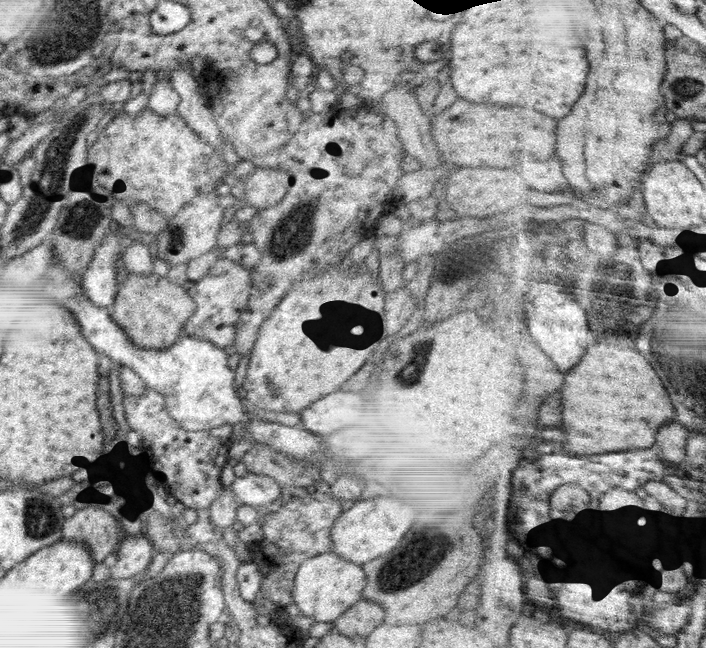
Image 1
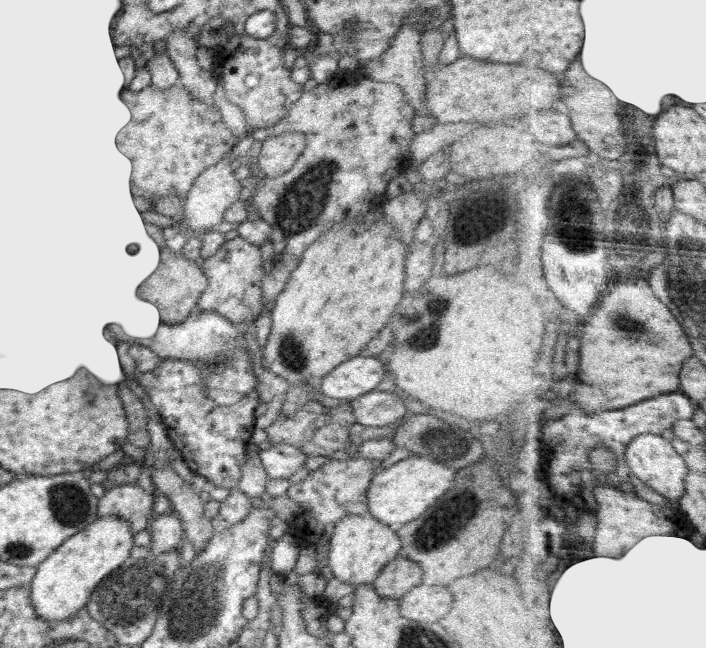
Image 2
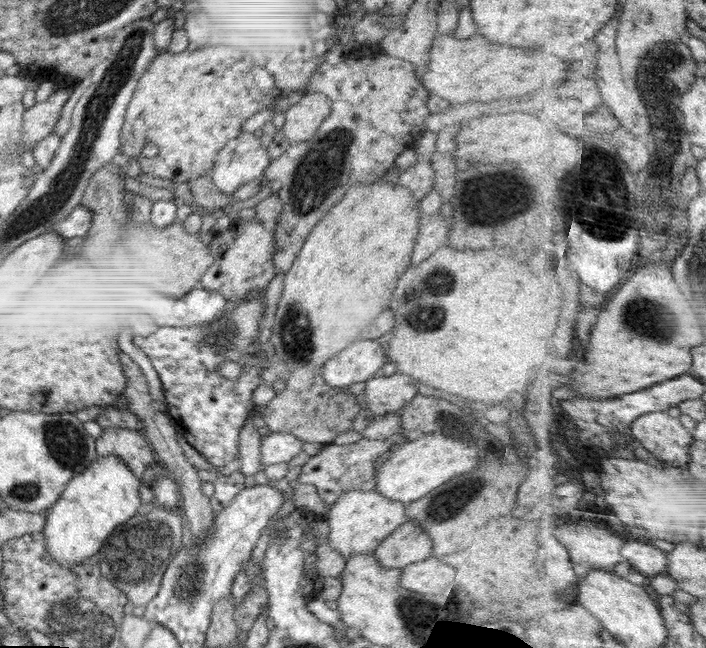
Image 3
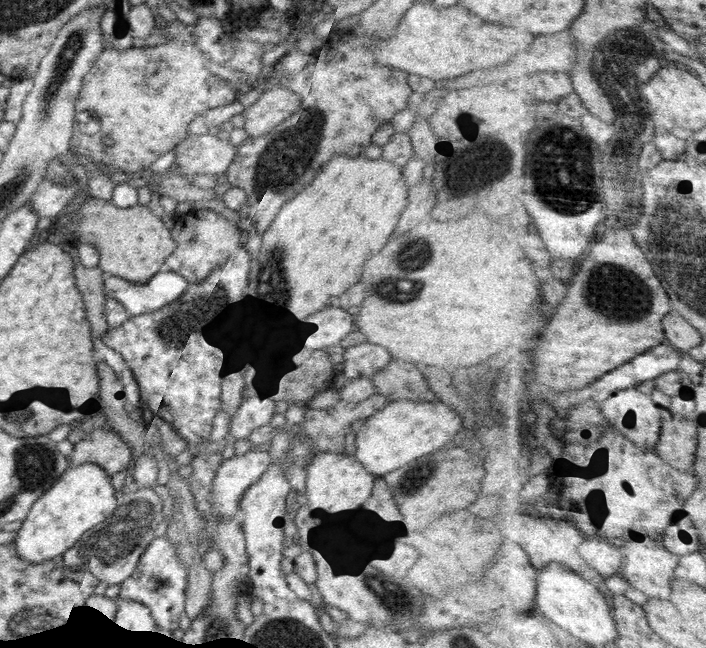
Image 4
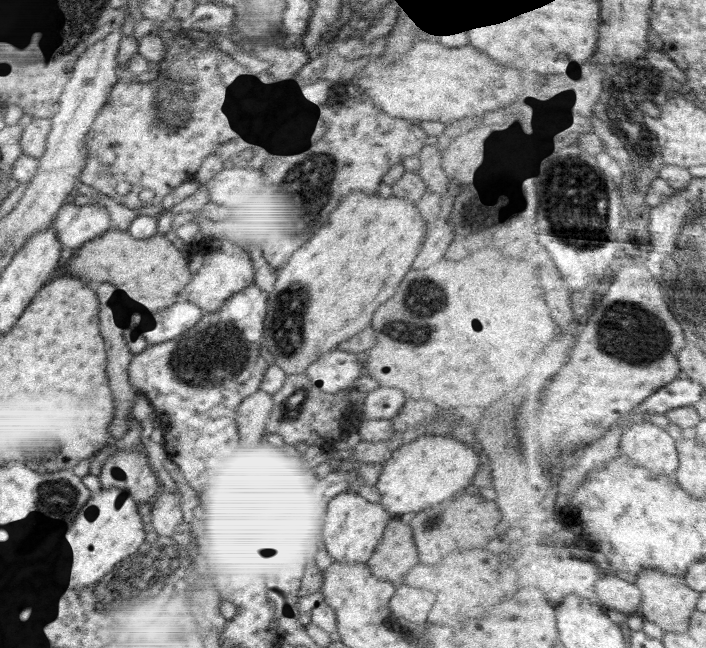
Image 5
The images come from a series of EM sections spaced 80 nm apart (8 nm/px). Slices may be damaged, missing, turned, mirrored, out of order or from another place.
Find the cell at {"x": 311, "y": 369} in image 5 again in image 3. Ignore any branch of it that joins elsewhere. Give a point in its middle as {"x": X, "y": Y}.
{"x": 358, "y": 363}

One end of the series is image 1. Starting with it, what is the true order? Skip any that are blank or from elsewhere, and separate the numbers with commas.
1, 2, 3, 4, 5

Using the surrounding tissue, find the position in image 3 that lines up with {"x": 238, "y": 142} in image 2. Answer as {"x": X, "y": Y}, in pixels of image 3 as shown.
{"x": 266, "y": 111}

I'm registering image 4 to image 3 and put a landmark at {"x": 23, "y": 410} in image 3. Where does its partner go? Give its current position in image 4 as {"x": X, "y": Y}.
{"x": 1, "y": 435}

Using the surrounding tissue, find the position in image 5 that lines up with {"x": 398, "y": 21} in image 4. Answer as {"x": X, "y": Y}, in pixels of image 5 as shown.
{"x": 407, "y": 65}

